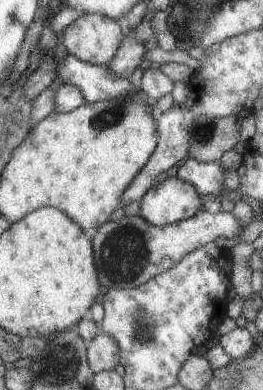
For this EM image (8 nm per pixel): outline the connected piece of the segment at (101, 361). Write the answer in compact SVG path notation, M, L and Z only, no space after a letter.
M98 333L86 343L87 361L94 374L111 371L119 364L119 346L106 333Z

